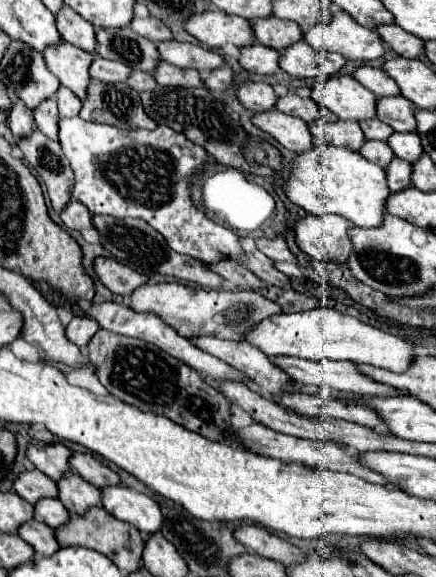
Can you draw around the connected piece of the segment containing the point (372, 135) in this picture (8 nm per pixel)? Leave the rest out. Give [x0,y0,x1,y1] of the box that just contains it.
[361,118,393,142]

